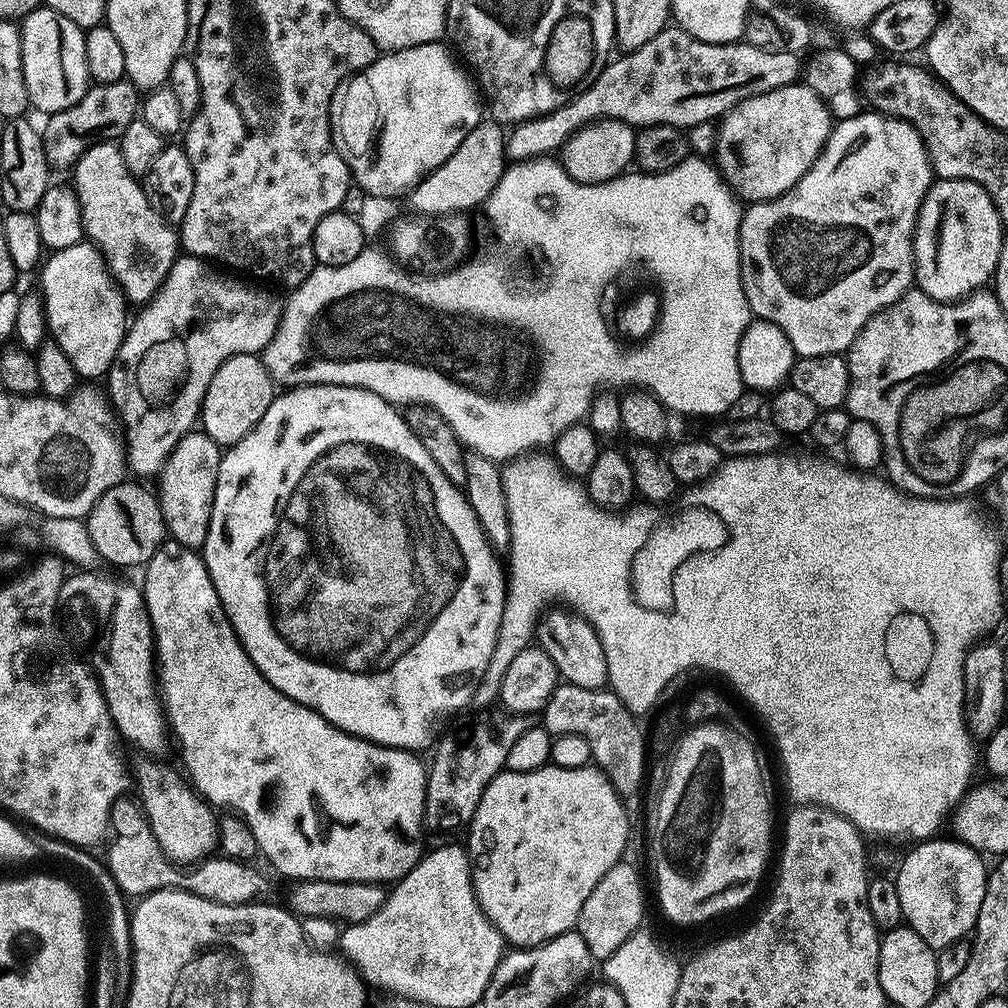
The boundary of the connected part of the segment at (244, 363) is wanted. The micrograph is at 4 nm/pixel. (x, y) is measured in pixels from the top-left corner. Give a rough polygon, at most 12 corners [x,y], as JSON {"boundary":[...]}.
{"boundary":[[256,354],[214,370],[200,407],[215,444],[237,444],[270,410],[274,381]]}

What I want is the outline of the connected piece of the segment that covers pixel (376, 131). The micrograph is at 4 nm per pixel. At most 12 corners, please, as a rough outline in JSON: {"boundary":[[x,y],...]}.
{"boundary":[[371,65],[330,102],[332,140],[356,178],[378,166],[382,114]]}

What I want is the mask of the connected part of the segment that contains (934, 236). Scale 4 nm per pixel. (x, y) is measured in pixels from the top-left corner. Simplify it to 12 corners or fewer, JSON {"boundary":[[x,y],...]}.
{"boundary":[[937,179],[912,253],[919,291],[963,300],[993,279],[1006,239],[992,196]]}

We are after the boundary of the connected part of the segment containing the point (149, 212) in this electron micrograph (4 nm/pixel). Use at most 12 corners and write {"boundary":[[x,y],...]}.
{"boundary":[[119,143],[72,174],[85,237],[125,301],[148,304],[178,255]]}

